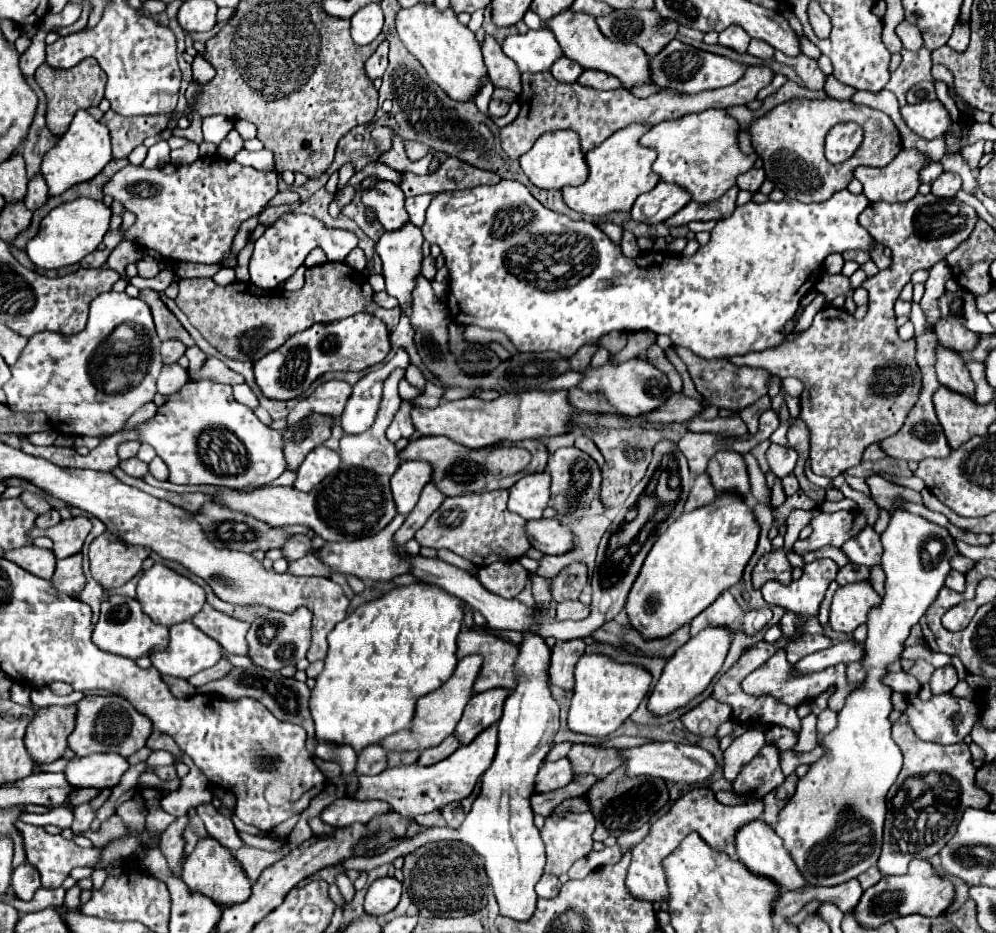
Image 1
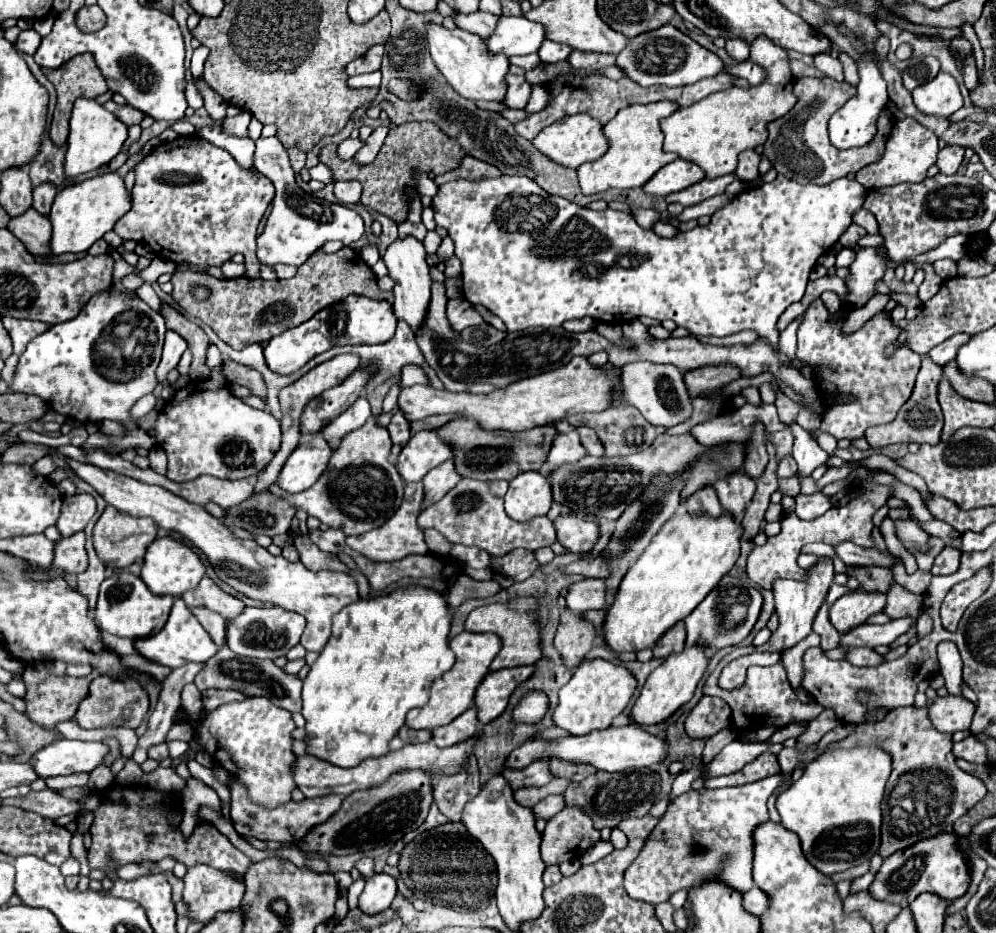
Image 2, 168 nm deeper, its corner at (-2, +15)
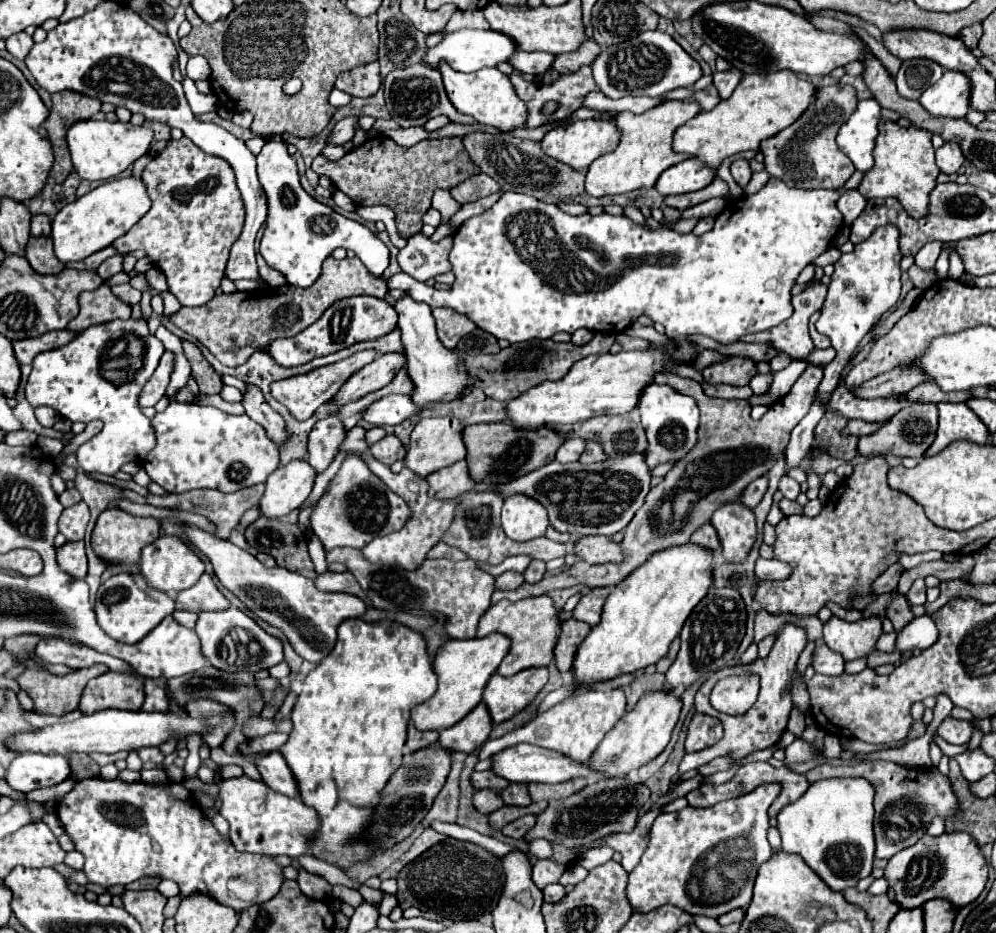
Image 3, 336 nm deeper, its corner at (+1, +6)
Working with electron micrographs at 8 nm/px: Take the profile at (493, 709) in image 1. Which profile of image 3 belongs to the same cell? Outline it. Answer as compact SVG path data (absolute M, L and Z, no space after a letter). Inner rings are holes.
M531 667L511 677L495 673L483 691L483 701L489 707L493 723L507 721L523 711L545 687L547 677L547 667Z

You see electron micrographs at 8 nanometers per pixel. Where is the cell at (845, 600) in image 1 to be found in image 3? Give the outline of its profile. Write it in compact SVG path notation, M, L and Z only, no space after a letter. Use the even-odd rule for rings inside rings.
M831 617L831 621L827 621L823 627L823 641L831 651L843 655L845 661L853 661L873 653L881 633L883 631L879 617L861 619L855 623Z

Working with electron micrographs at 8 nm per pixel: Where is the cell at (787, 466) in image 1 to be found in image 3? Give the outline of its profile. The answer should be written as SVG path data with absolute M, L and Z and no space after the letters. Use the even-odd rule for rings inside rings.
M785 475L785 477L781 479L781 483L779 483L779 491L783 493L783 497L795 501L797 495L801 493L801 487L799 487L799 483L797 483L795 479L789 479L789 477Z

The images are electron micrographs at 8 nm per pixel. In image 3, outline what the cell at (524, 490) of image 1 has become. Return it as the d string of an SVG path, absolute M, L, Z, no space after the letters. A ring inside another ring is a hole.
M523 495L509 497L503 503L501 521L505 535L513 541L531 541L535 537L543 537L549 527L547 509L535 499Z

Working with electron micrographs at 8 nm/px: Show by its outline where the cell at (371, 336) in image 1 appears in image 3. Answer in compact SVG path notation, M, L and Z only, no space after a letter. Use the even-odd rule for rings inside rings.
M357 295L357 297L343 299L343 301L335 301L321 315L319 321L315 321L313 325L309 325L297 337L275 339L269 345L269 353L271 353L271 357L279 365L283 365L283 367L295 367L295 365L303 365L303 363L307 363L307 361L311 361L315 357L335 353L335 351L339 351L343 347L349 347L353 343L377 339L377 337L393 331L395 327L397 327L397 313L395 313L395 309L393 309L391 303L387 303L385 299L369 297L369 295Z

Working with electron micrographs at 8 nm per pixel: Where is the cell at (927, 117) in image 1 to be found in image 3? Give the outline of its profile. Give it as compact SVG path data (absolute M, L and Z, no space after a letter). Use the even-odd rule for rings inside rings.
M945 71L943 77L921 95L921 105L937 117L965 117L969 111L971 81L961 71Z

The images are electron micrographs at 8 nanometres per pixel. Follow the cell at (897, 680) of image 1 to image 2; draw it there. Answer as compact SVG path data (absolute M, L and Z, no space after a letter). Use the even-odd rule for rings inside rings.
M848 648L848 662L854 666L880 666L884 664L884 656L870 648Z

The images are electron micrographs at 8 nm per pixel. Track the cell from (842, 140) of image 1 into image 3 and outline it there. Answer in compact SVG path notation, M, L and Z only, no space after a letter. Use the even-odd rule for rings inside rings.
M865 99L859 101L855 113L839 129L837 145L853 161L857 171L869 171L873 167L873 147L879 119L881 105L875 99Z

